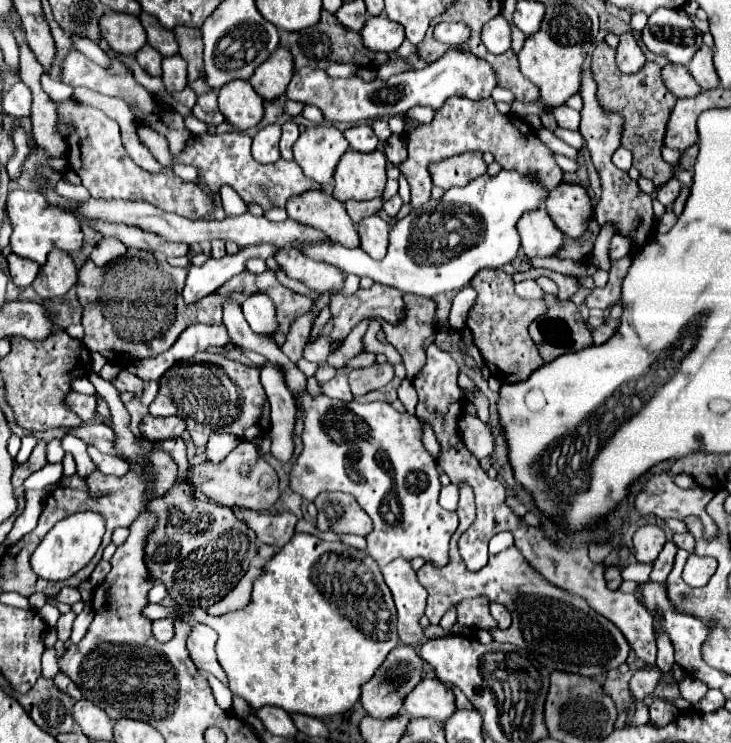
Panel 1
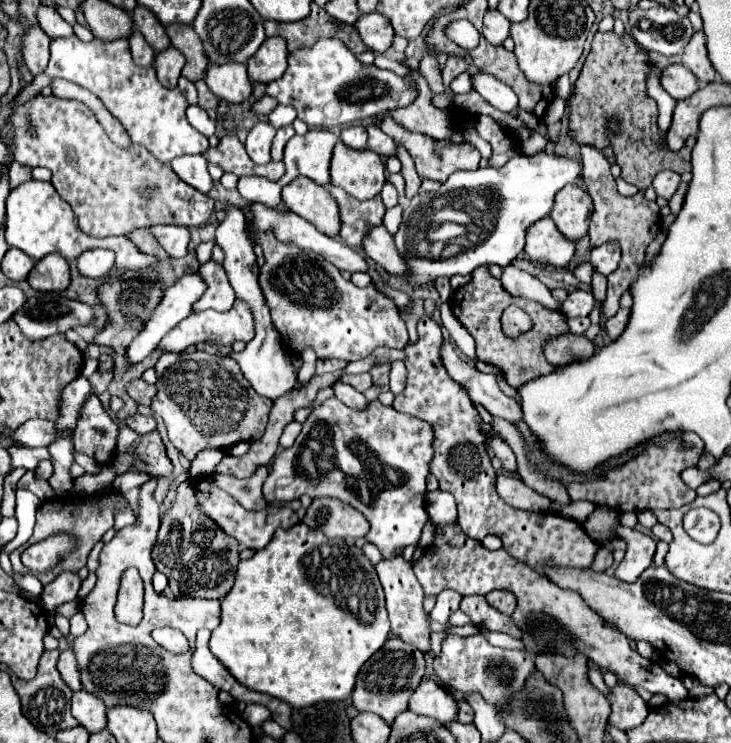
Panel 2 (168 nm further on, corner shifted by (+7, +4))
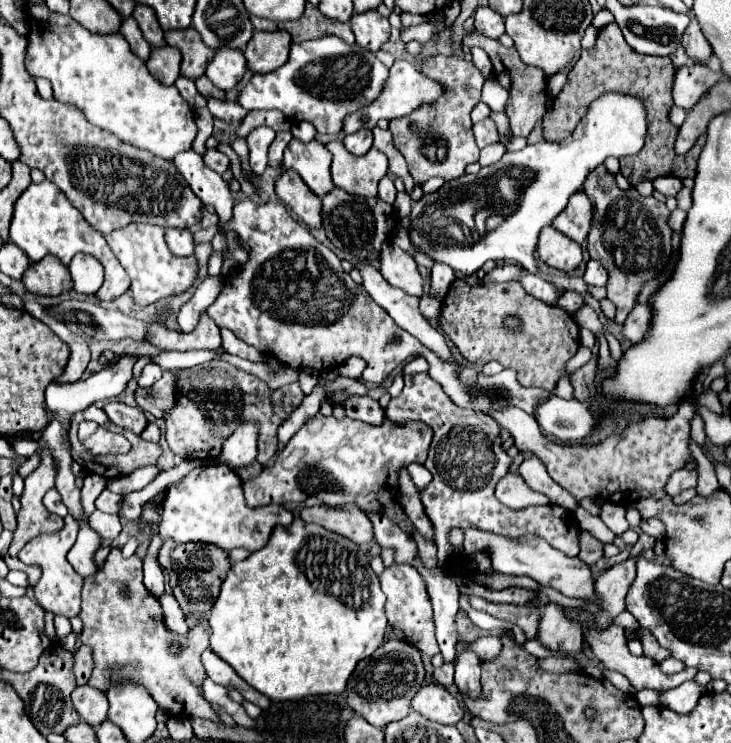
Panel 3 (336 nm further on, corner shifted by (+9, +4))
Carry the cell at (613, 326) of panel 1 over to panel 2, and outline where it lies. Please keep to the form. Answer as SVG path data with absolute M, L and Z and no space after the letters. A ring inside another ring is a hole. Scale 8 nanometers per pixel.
M619 310L615 316L607 318L605 322L605 332L611 340L615 340L623 330L625 330L625 324L627 324L627 318L629 318L629 310Z

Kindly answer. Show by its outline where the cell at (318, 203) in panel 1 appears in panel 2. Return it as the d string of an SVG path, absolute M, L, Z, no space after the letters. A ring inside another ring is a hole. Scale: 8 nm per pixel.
M299 176L281 190L281 200L291 212L297 212L301 218L309 220L319 232L325 232L333 238L339 236L339 208L333 196L323 186Z

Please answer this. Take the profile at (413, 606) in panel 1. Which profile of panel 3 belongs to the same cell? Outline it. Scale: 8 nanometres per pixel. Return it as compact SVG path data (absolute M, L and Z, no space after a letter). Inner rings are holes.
M393 564L385 568L379 580L381 580L381 590L387 596L385 612L387 612L387 620L389 620L389 626L393 628L395 638L415 646L419 652L427 656L435 656L439 652L439 646L435 640L433 610L431 610L431 602L429 602L429 596L427 596L427 590L419 572L411 568L409 564Z

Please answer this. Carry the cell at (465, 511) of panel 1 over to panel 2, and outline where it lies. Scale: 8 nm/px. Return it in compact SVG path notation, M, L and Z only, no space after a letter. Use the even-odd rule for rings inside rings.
M459 524L435 528L433 542L425 548L419 560L413 560L413 570L425 590L425 596L437 596L445 588L451 588L461 596L485 596L491 590L509 590L517 598L517 608L511 620L523 632L521 642L529 654L561 654L573 658L581 650L589 662L599 666L603 672L609 670L617 674L617 678L627 686L641 686L653 694L665 694L673 704L687 698L687 688L679 678L667 674L659 663L643 658L637 650L631 650L629 638L617 626L593 612L585 600L581 600L579 592L559 588L551 580L545 580L545 576L539 576L535 570L517 562L505 550L489 550L487 556L487 550L480 542L474 540L468 544L468 537Z

